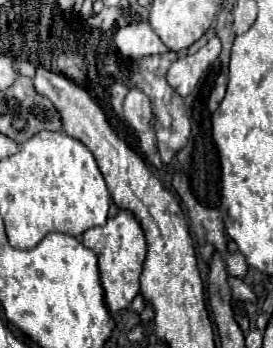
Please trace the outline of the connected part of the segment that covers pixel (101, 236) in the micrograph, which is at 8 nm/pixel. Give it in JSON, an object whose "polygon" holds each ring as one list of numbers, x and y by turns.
{"polygon":[[120,211,116,217,108,219,106,225,88,229,82,237,82,243,88,249,92,249,98,257,104,301,106,301,110,313,126,309,140,291,138,279,142,275,142,265,146,259,146,239,144,239,144,231,140,227,140,223,136,221,136,217,130,211]]}

